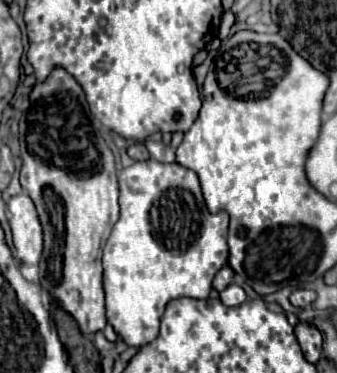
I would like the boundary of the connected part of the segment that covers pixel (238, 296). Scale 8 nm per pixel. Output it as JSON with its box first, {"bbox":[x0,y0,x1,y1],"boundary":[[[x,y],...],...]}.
{"bbox":[220,284,246,306],"boundary":[[[230,284],[226,290],[220,292],[220,300],[224,306],[238,306],[246,300],[246,294],[238,284]]]}

